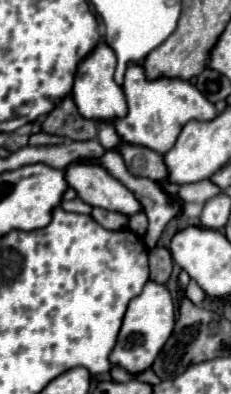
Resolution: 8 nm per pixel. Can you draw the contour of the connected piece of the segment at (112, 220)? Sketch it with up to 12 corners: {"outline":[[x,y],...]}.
{"outline":[[94,208],[92,218],[108,230],[128,226],[126,214]]}

